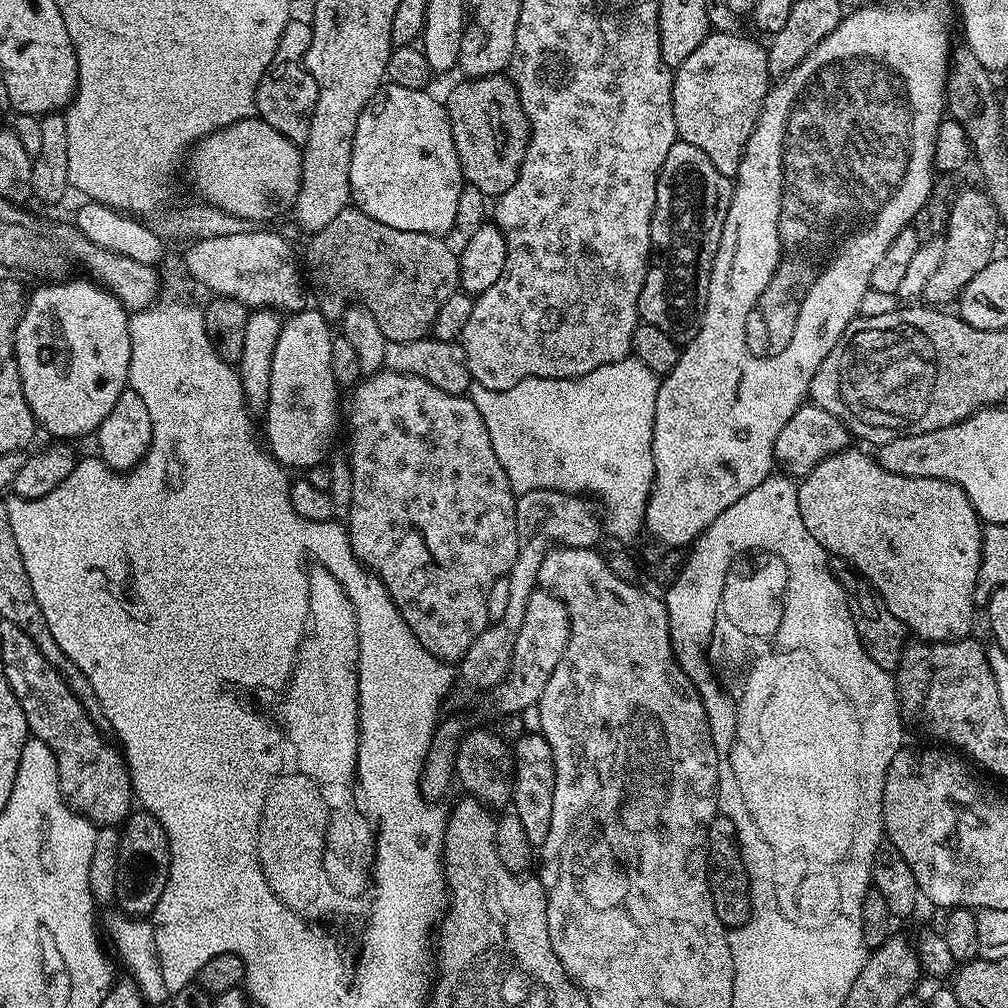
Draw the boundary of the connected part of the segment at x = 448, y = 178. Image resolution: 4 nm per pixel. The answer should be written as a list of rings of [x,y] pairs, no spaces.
[[[385,83],[370,98],[358,118],[354,132],[354,146],[350,158],[350,200],[374,222],[394,226],[394,230],[414,230],[441,238],[447,237],[458,214],[458,198],[462,198],[465,178],[454,146],[447,107],[431,96],[431,91],[406,89],[394,83]]]

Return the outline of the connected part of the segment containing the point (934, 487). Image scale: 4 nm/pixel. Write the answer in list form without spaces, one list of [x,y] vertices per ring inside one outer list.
[[[852,451],[836,452],[832,456],[826,457],[799,481],[796,489],[798,514],[802,514],[802,523],[806,526],[806,530],[810,530],[810,534],[814,534],[814,538],[824,547],[825,552],[832,556],[841,556],[847,564],[851,564],[871,584],[874,591],[882,598],[882,602],[886,602],[890,614],[894,614],[894,618],[898,618],[898,622],[902,622],[911,635],[912,632],[916,635],[913,637],[934,644],[969,639],[973,635],[972,619],[978,612],[978,605],[974,602],[974,586],[982,558],[982,534],[980,533],[982,521],[980,515],[974,510],[970,498],[958,485],[951,484],[949,480],[910,478],[902,474],[894,474],[883,468],[875,455],[867,456],[864,452]]]

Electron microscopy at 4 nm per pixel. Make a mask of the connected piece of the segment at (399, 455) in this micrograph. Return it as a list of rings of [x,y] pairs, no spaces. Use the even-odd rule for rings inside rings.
[[[381,370],[368,375],[351,389],[352,413],[347,413],[346,428],[352,431],[352,452],[350,463],[354,478],[354,498],[350,502],[346,527],[350,544],[356,551],[356,559],[375,572],[386,586],[394,606],[402,614],[402,618],[413,634],[420,639],[439,660],[458,662],[470,650],[474,638],[482,634],[489,626],[486,598],[490,598],[490,590],[494,582],[505,579],[508,571],[514,566],[514,558],[518,558],[518,530],[516,529],[516,497],[510,482],[506,478],[506,470],[502,470],[502,462],[498,462],[498,454],[494,454],[494,446],[490,446],[490,434],[486,430],[486,422],[482,422],[482,414],[478,414],[478,406],[467,395],[455,396],[446,394],[446,390],[438,390],[438,386],[430,386],[426,378],[418,378],[410,374],[398,374]]]

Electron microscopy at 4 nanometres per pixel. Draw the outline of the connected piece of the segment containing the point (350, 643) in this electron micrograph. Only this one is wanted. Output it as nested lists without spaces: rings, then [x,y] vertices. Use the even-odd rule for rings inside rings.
[[[325,568],[313,569],[308,572],[306,589],[306,612],[312,615],[312,628],[310,624],[310,634],[305,635],[300,645],[292,678],[283,693],[278,724],[291,751],[292,748],[296,751],[301,773],[321,786],[326,782],[352,784],[360,745],[358,622],[354,606],[338,578]]]

